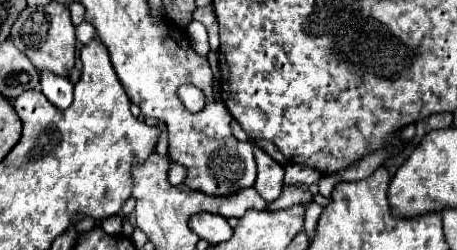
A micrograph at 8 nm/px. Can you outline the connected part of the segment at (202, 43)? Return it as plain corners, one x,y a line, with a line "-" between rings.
192,21
192,23
188,25
186,33
188,33
188,37
190,37
192,49
196,49
198,55
208,57
210,45
208,45
208,31
206,31
206,27
204,27
202,23
198,23
198,21

